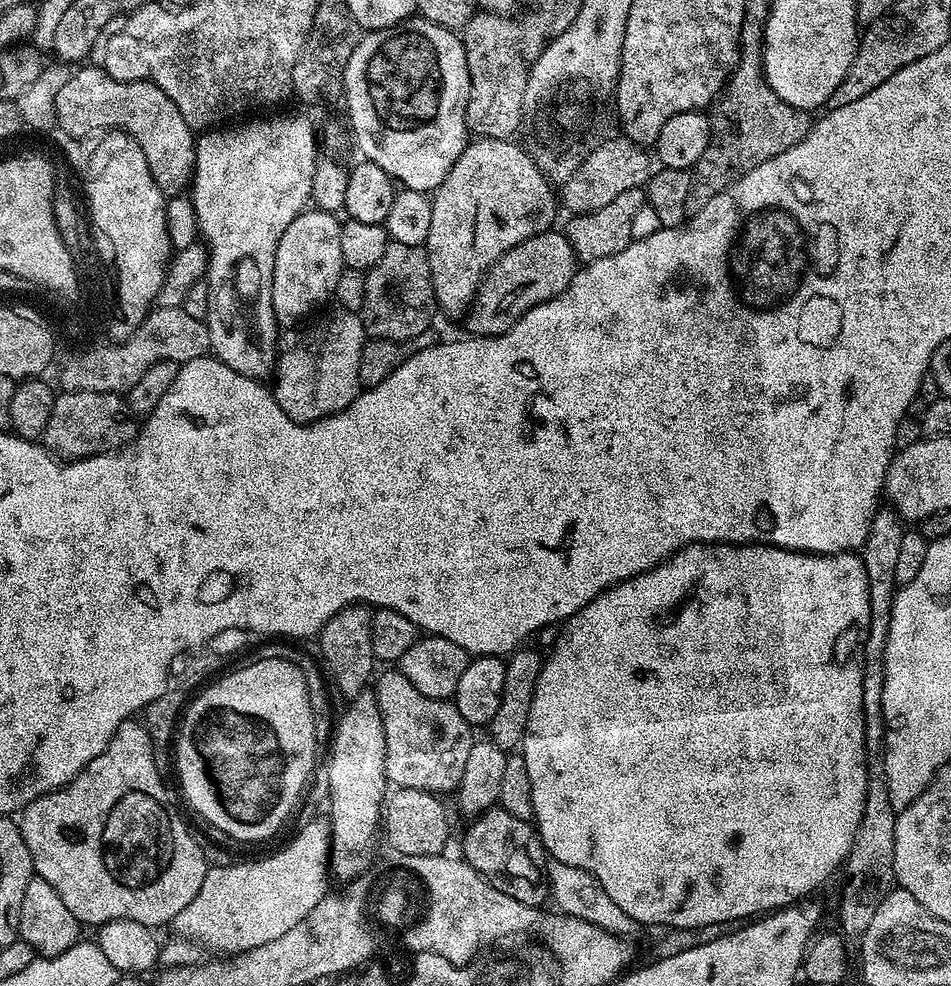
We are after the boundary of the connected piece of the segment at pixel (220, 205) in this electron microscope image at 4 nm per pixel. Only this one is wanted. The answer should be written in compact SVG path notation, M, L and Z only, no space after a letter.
M284 116L281 120L264 120L261 124L244 124L241 128L232 128L236 126L220 126L215 130L205 131L203 134L196 136L196 171L192 174L192 182L190 185L190 199L194 210L196 211L197 226L199 228L199 235L202 237L203 243L208 249L208 270L206 273L206 283L208 286L208 315L206 317L206 323L208 325L208 342L213 353L218 354L218 359L222 361L226 366L230 366L230 370L234 370L238 374L242 374L246 378L251 380L258 380L261 382L267 381L273 375L276 366L276 346L278 343L278 325L276 322L276 315L274 314L274 308L272 306L272 279L274 278L274 258L276 257L276 251L278 250L278 242L282 238L282 234L286 230L286 226L290 226L290 222L294 222L294 218L305 211L306 205L309 203L312 194L312 179L314 178L314 170L318 163L318 155L316 156L316 142L318 146L318 132L312 129L312 124L304 116Z

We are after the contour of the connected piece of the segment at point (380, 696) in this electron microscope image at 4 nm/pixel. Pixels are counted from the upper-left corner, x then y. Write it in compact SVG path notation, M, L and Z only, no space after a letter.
M398 670L379 676L380 673L375 677L374 691L386 734L384 761L389 785L437 794L455 793L462 774L466 774L466 761L474 743L473 725L458 714L455 703L426 698Z

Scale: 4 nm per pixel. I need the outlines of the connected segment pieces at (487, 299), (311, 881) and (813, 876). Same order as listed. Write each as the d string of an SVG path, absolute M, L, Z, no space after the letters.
M549 230L539 232L534 238L526 238L526 242L502 254L502 258L498 258L498 262L494 262L492 269L484 275L484 281L462 320L468 327L467 335L501 336L503 332L510 331L531 308L562 294L577 271L576 252L563 231Z
M314 816L292 836L290 843L279 851L264 855L264 858L228 864L226 866L211 865L202 880L202 887L194 896L194 901L175 916L172 928L179 937L188 939L199 945L204 944L224 951L224 954L239 954L283 936L294 925L304 920L325 895L326 878L330 872L332 845L332 824L327 818Z
M690 544L669 556L656 568L606 588L589 604L582 606L582 610L574 613L569 620L563 621L559 629L561 632L552 644L552 653L546 656L542 670L538 674L538 682L534 686L534 702L530 702L530 718L524 731L522 755L525 758L527 773L530 774L530 790L533 791L532 820L545 853L553 860L566 862L566 866L576 866L595 876L606 890L606 894L610 894L610 898L618 902L629 921L661 924L661 929L664 930L701 928L707 924L735 925L761 914L771 914L811 897L808 895L819 884L826 883L840 863L841 867L847 861L848 851L854 842L854 834L858 830L858 822L862 818L866 802L867 752L864 749L863 666L864 643L867 640L869 626L870 591L867 590L866 570L856 552L816 556L812 552L791 552L785 548L775 548L772 544Z

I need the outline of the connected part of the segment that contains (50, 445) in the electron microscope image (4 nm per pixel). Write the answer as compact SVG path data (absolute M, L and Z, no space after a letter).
M61 391L54 402L54 410L50 410L50 422L46 422L43 447L65 462L99 456L119 434L123 412L126 412L125 401L115 392Z

